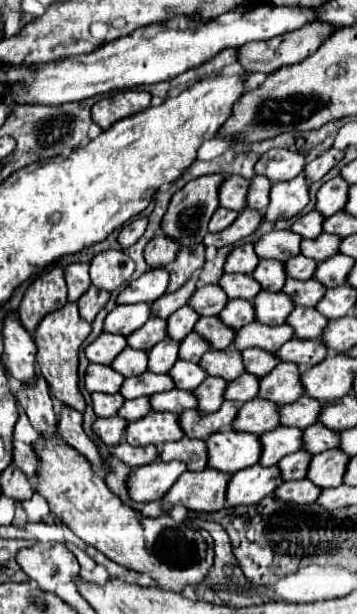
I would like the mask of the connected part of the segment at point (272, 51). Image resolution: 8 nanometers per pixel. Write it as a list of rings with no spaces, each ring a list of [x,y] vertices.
[[[312,22],[302,26],[300,30],[294,30],[290,34],[280,34],[278,38],[270,38],[266,42],[248,42],[246,46],[238,48],[238,64],[242,66],[242,70],[246,74],[252,72],[274,72],[286,64],[296,64],[302,62],[304,58],[308,58],[320,44],[322,38],[326,38],[328,34],[334,32],[334,26],[322,26],[320,22]]]

